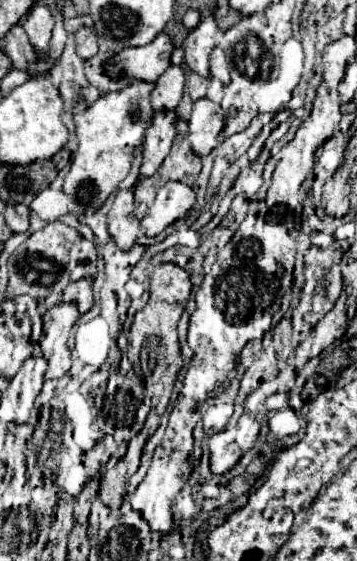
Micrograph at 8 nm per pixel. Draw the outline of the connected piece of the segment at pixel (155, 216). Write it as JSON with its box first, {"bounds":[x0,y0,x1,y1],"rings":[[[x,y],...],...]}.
{"bounds":[140,181,196,237],"rings":[[[168,181],[158,191],[156,201],[148,209],[146,217],[140,221],[140,227],[144,229],[144,235],[146,237],[156,237],[168,225],[182,219],[192,209],[194,201],[196,201],[196,195],[188,185],[184,185],[180,181]]]}

